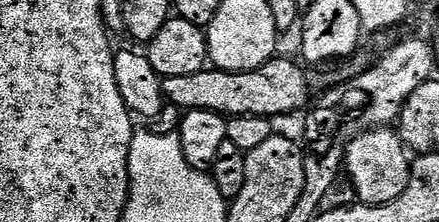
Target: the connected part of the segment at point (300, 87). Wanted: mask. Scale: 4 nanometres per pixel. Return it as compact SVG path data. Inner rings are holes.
M274 57L255 72L231 73L204 69L195 75L171 76L161 83L166 100L181 111L191 109L211 110L226 116L255 114L256 117L277 116L304 110L309 99L311 85L302 67L289 60Z

